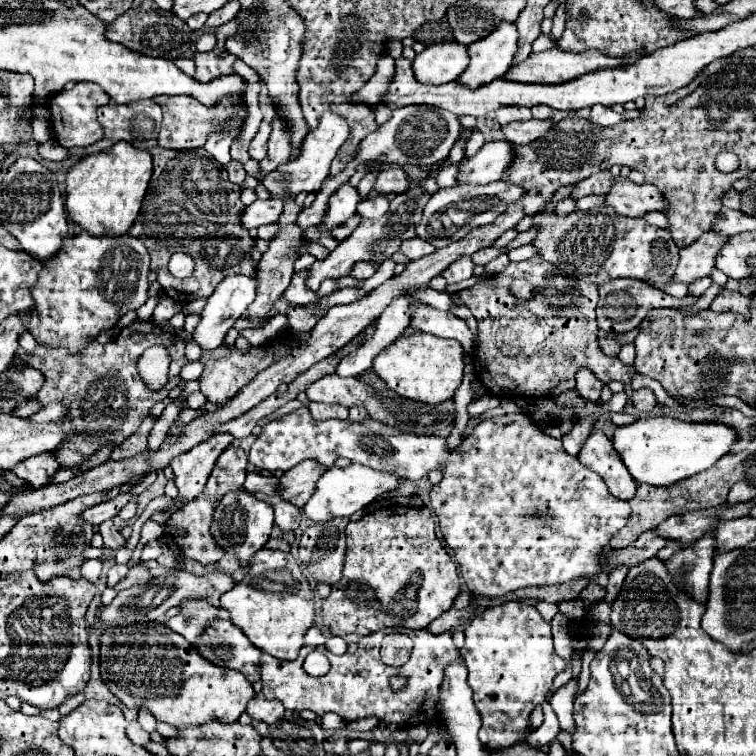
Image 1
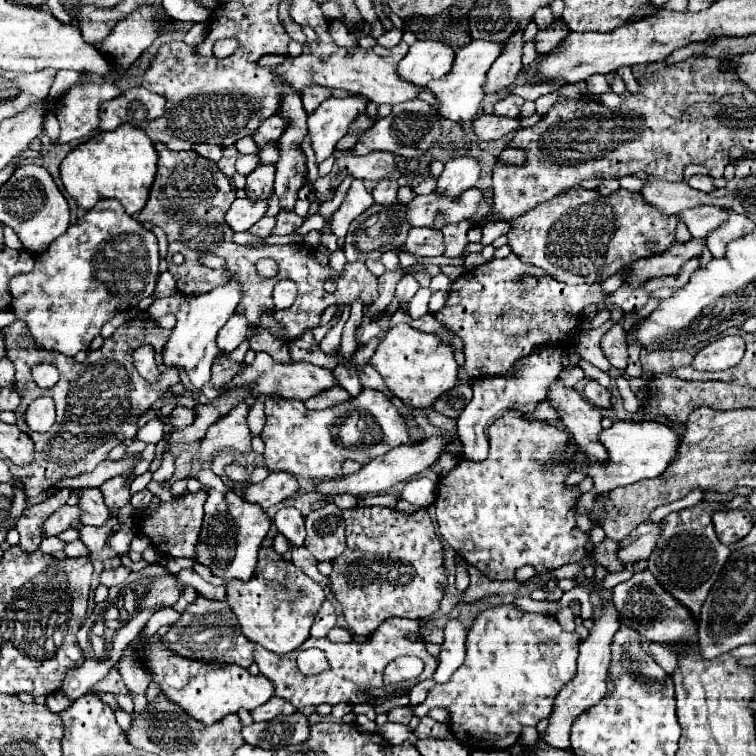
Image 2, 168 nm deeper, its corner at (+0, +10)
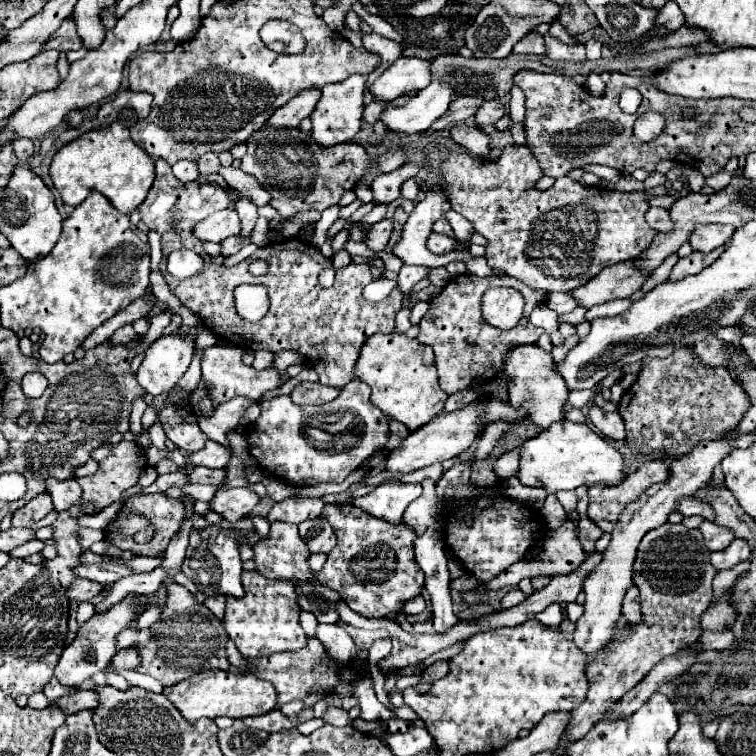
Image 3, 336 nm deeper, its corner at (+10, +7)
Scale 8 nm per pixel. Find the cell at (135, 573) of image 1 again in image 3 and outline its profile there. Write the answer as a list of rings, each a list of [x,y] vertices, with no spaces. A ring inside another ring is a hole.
[[[78,578],[70,584],[70,588],[66,590],[66,596],[68,596],[70,602],[82,604],[82,602],[90,602],[94,596],[98,596],[100,590],[102,590],[100,584],[92,584],[92,580]]]

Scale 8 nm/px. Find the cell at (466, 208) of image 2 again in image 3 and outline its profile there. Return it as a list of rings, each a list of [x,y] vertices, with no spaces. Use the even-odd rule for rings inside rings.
[[[380,220],[364,234],[364,244],[374,252],[382,252],[390,240],[390,232],[392,232],[392,222]]]

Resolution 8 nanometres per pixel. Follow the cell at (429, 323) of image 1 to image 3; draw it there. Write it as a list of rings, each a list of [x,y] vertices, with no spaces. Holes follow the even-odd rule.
[[[402,308],[402,310],[396,314],[396,332],[404,334],[404,332],[412,326],[410,320],[408,320],[408,316],[410,316],[410,310],[408,310],[408,308]]]

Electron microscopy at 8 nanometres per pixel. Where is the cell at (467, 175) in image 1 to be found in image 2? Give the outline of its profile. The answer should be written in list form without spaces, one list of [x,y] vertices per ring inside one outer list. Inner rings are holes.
[[[470,155],[454,157],[444,165],[436,191],[448,197],[458,197],[458,193],[476,185],[476,181],[480,179],[480,171],[482,171],[480,159]]]

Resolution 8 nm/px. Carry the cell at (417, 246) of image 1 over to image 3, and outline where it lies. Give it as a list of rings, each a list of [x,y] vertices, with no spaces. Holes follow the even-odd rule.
[[[430,234],[428,238],[428,250],[432,254],[446,254],[456,248],[456,238],[454,236],[444,236],[444,234]]]

